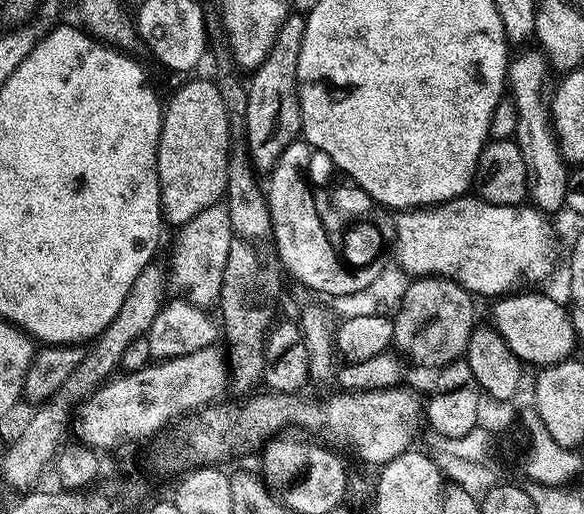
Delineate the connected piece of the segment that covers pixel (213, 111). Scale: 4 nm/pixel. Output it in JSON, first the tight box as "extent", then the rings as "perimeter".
{"extent":[155,79,230,227],"perimeter":[[[193,79],[183,84],[166,102],[163,110],[163,126],[159,136],[159,151],[155,160],[155,170],[159,175],[161,187],[161,207],[163,220],[168,226],[182,227],[193,219],[205,207],[220,204],[224,200],[228,178],[230,157],[230,139],[227,110],[220,92],[214,82],[205,79]]]}

